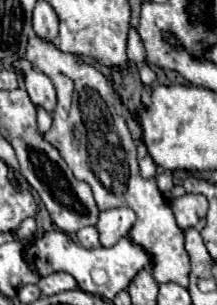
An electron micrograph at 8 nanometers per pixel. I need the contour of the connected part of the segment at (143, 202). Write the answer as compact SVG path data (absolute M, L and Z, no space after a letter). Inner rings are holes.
M39 37L29 41L27 47L27 59L41 69L55 85L57 89L57 109L53 113L53 127L49 133L45 133L45 139L49 143L53 143L53 147L59 149L61 157L65 159L65 163L69 165L69 169L73 171L73 175L79 181L85 181L97 201L97 207L101 211L107 209L117 209L117 207L129 207L135 211L137 221L131 227L129 239L137 245L141 245L143 249L149 249L149 253L153 253L153 277L159 283L177 283L181 287L187 287L189 283L189 255L185 251L185 235L183 231L177 227L175 217L167 205L167 199L161 195L161 191L157 189L155 179L143 179L139 173L139 163L137 163L137 145L127 129L123 111L121 111L121 101L115 95L115 91L109 87L107 79L103 77L101 71L97 71L91 65L79 65L75 55L69 53L61 53L55 45L49 45L47 41L41 41Z

